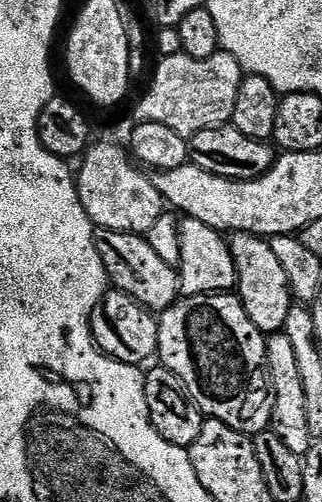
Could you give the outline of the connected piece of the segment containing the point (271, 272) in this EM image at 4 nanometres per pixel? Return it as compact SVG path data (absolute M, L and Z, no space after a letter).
M234 234L228 240L231 257L237 266L236 294L247 309L247 317L266 336L284 332L287 313L295 305L292 291L289 290L287 273L283 273L283 265L275 253L271 253L271 245L259 235Z

